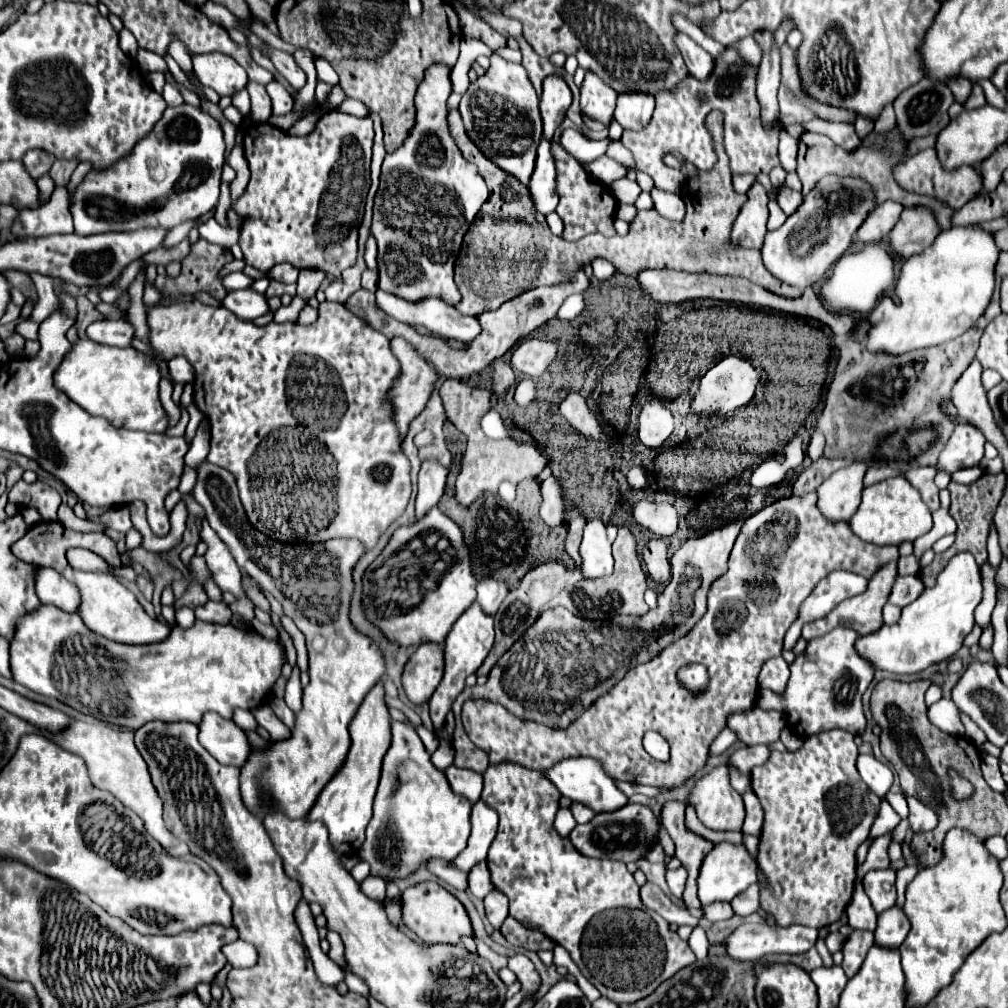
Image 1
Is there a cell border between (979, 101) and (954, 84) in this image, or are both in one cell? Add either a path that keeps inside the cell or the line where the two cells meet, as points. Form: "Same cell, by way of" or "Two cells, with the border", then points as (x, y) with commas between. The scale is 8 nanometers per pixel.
Two cells, with the border (963, 104), (971, 96), (972, 83)

